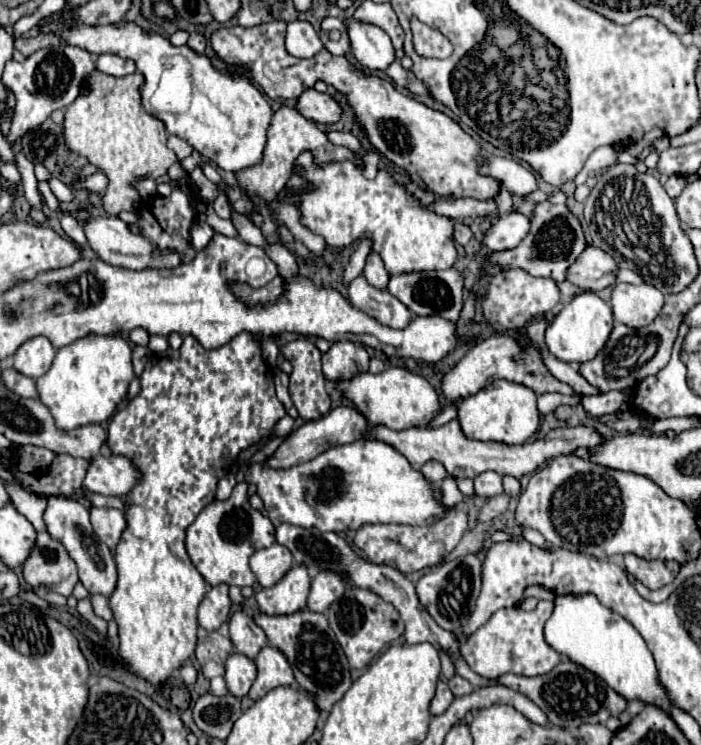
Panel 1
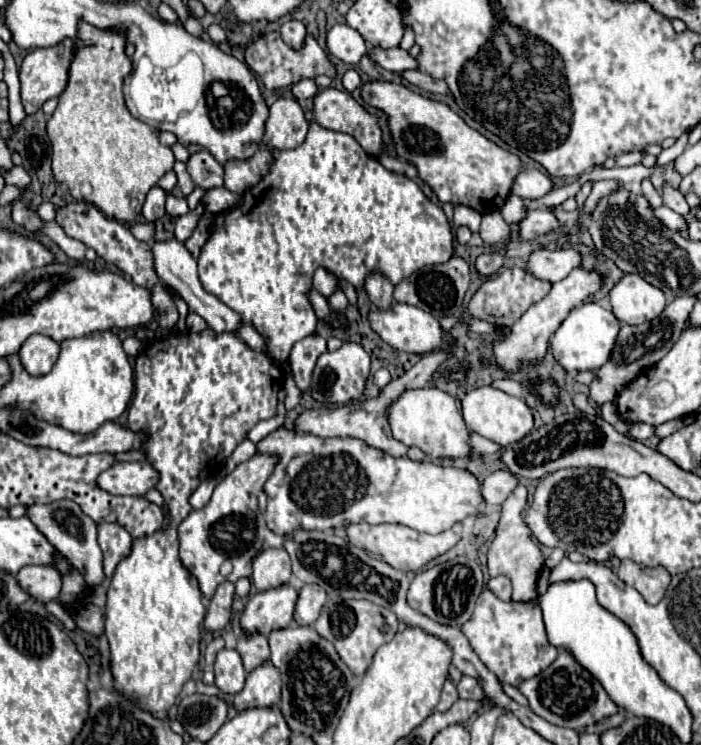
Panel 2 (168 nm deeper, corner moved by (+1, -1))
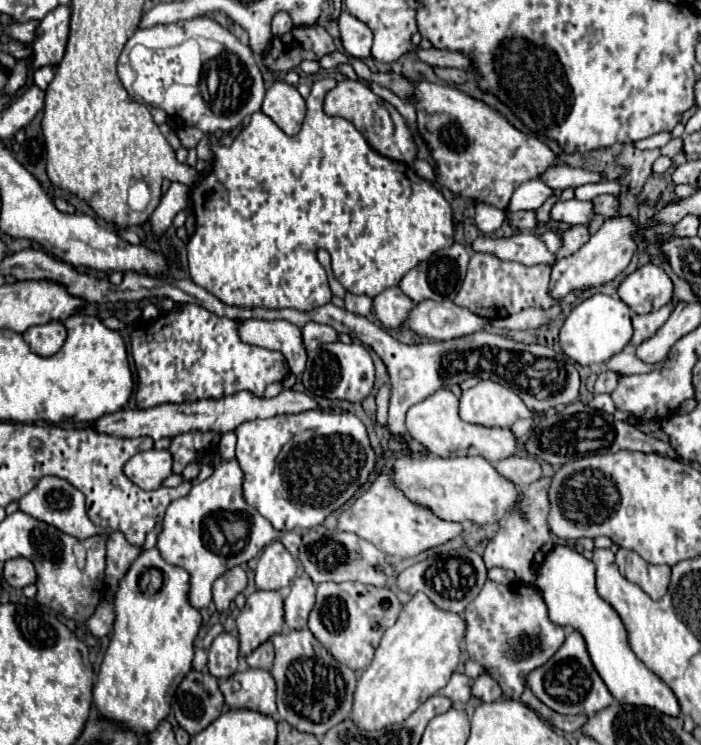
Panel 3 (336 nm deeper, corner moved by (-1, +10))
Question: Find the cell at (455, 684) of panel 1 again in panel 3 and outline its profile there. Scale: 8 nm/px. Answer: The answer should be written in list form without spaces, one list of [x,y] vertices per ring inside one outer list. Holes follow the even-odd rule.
[[[484,671],[478,679],[474,679],[474,683],[472,683],[472,695],[478,697],[478,699],[482,699],[482,701],[486,701],[486,703],[490,703],[490,701],[500,699],[502,689],[500,689],[500,685]]]

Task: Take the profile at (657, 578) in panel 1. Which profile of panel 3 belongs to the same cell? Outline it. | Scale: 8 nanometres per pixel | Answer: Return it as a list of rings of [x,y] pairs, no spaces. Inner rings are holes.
[[[618,549],[616,553],[616,563],[622,571],[622,575],[640,585],[652,599],[660,599],[670,581],[670,567],[668,565],[652,565],[646,563],[638,553],[630,549]]]

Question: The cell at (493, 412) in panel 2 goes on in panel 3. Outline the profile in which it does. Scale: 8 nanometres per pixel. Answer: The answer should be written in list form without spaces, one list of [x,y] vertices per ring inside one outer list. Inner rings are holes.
[[[480,381],[460,397],[460,417],[484,427],[510,427],[516,419],[532,417],[520,395],[496,381]]]

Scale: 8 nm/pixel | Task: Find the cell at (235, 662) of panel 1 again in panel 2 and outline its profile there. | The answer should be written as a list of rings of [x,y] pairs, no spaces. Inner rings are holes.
[[[220,650],[216,654],[214,662],[214,676],[216,676],[216,686],[226,692],[226,694],[236,694],[244,688],[246,672],[242,666],[242,658],[236,650]]]

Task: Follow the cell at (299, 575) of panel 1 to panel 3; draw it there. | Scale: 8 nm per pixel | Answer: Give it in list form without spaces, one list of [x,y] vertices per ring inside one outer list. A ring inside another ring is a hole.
[[[254,591],[236,617],[240,653],[248,655],[260,643],[284,629],[284,599],[280,591]]]

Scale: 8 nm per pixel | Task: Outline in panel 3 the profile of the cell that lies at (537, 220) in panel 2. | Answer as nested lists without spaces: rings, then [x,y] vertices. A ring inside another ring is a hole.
[[[558,201],[550,209],[550,219],[566,225],[586,225],[592,219],[592,203],[590,201]]]

